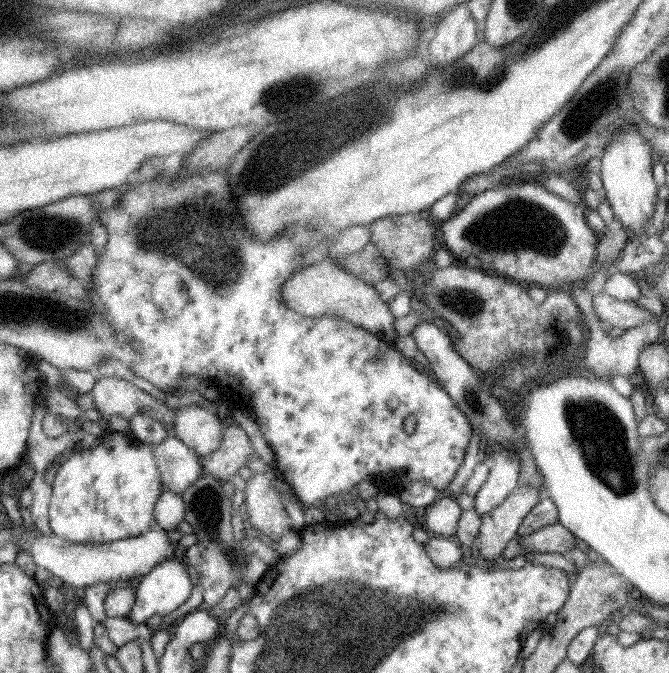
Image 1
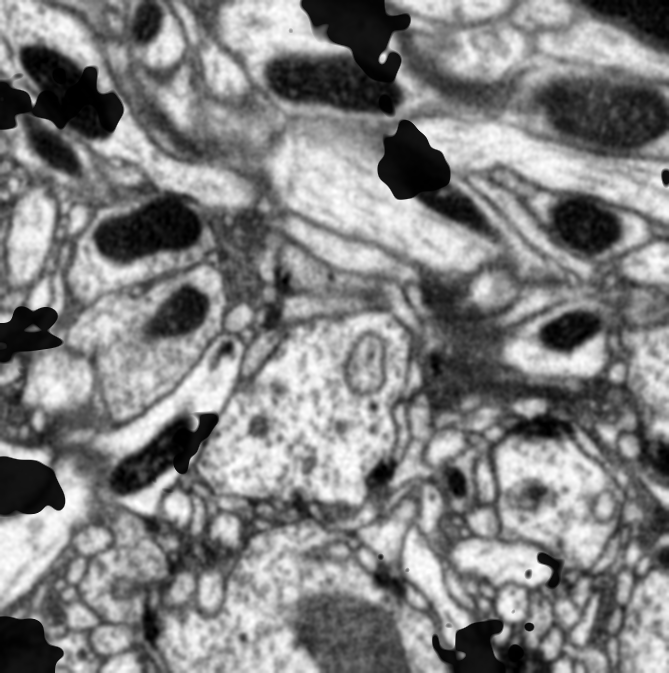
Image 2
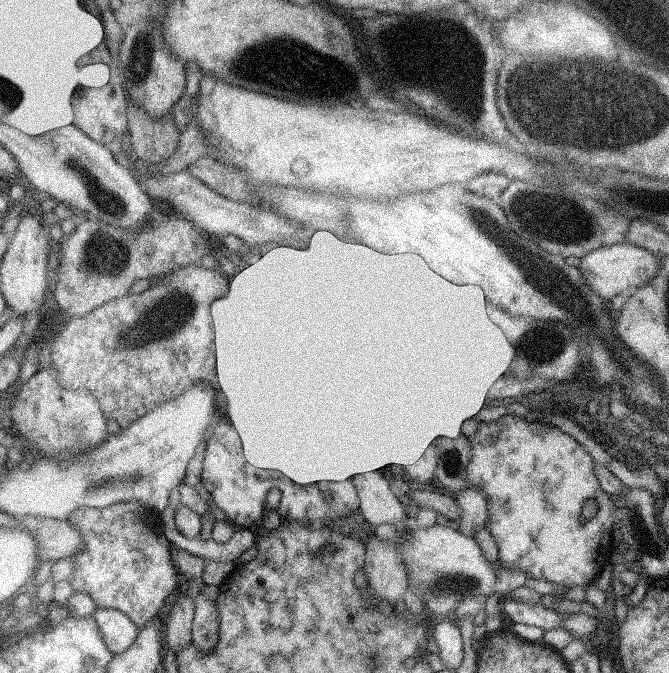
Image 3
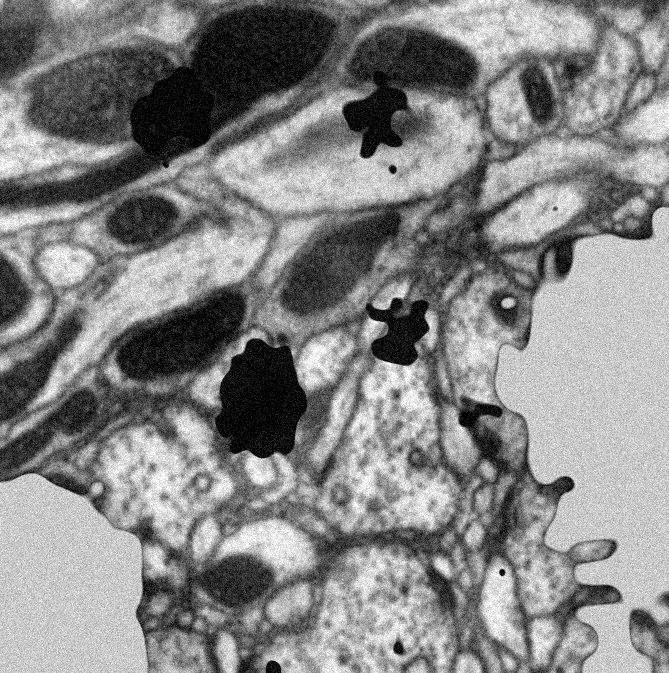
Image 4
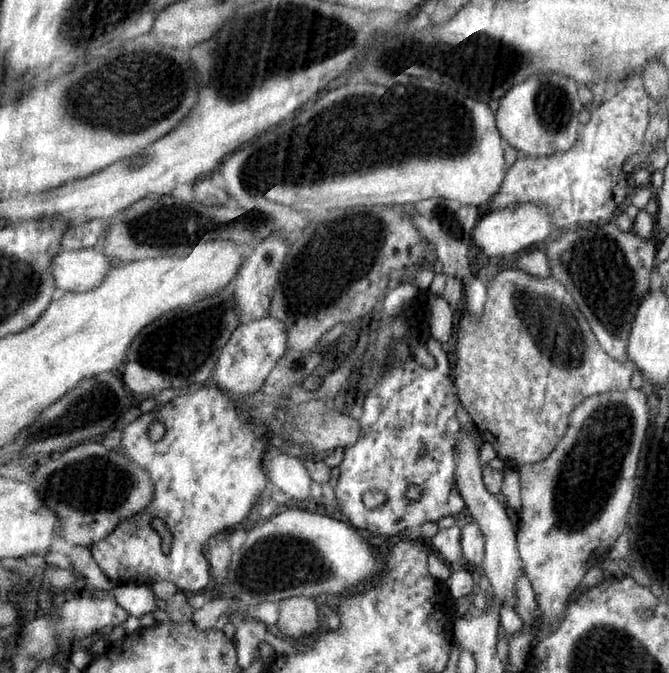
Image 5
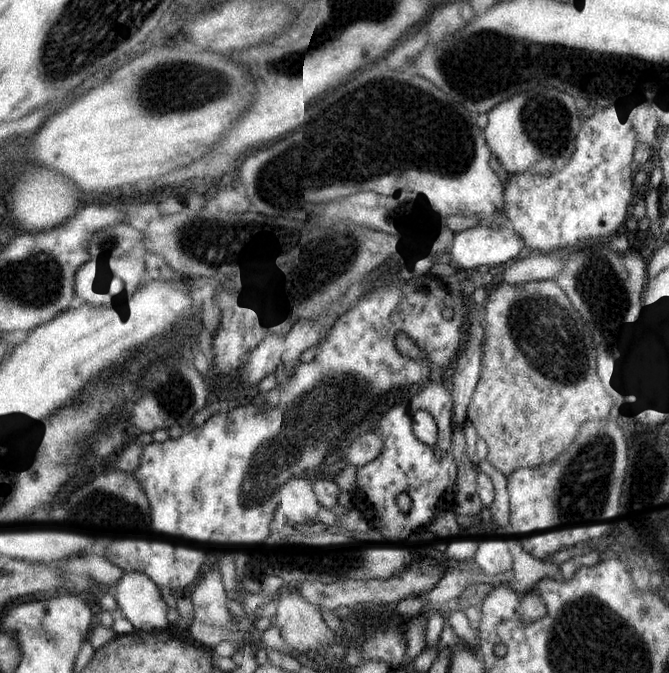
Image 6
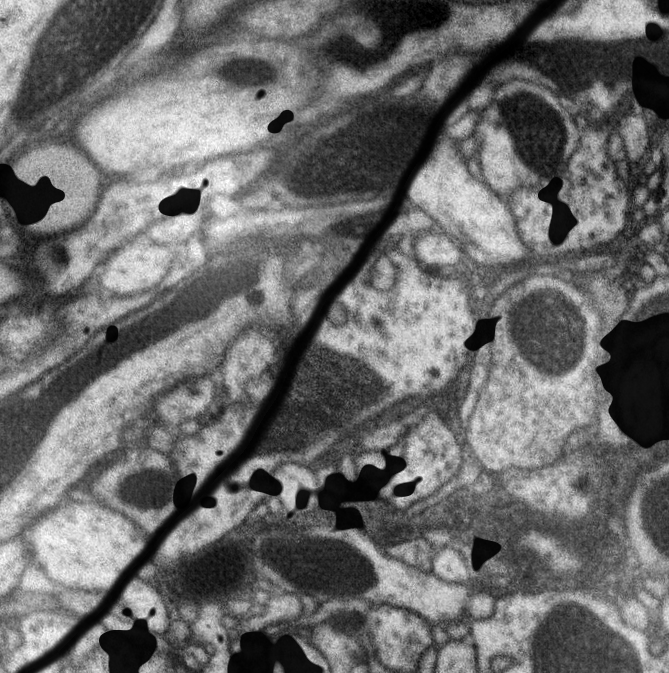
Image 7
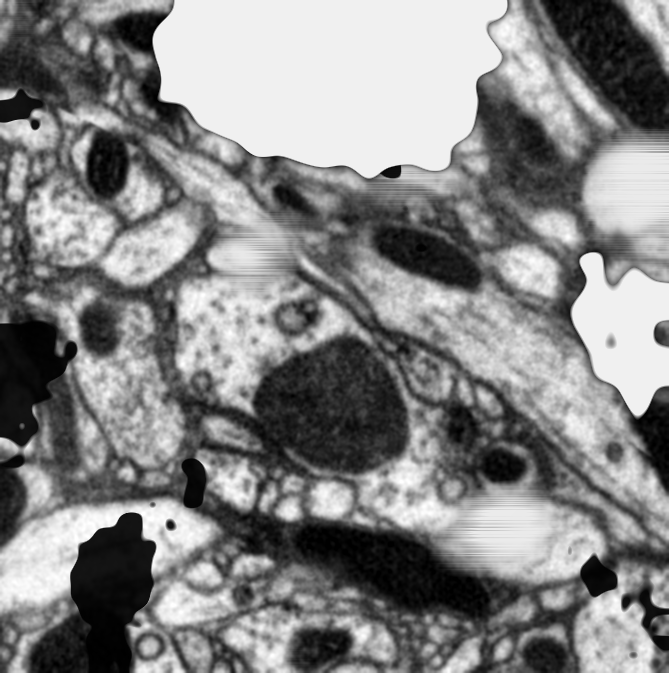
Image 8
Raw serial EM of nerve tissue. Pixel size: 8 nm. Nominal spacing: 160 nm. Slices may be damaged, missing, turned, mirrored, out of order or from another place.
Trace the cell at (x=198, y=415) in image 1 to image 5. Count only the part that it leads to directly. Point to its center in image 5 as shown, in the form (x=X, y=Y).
(x=288, y=473)

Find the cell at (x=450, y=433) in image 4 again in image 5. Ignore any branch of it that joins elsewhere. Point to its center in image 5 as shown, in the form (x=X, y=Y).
(x=501, y=565)

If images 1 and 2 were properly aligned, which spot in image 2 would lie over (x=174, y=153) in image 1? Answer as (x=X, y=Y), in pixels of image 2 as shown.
(x=494, y=153)

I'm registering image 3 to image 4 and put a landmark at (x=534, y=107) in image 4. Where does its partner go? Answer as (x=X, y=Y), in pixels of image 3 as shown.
(x=134, y=107)

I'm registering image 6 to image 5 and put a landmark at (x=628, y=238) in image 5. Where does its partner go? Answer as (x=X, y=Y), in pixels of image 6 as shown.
(x=622, y=247)

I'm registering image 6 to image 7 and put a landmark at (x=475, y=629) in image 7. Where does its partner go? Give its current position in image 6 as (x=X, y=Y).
(x=484, y=614)

